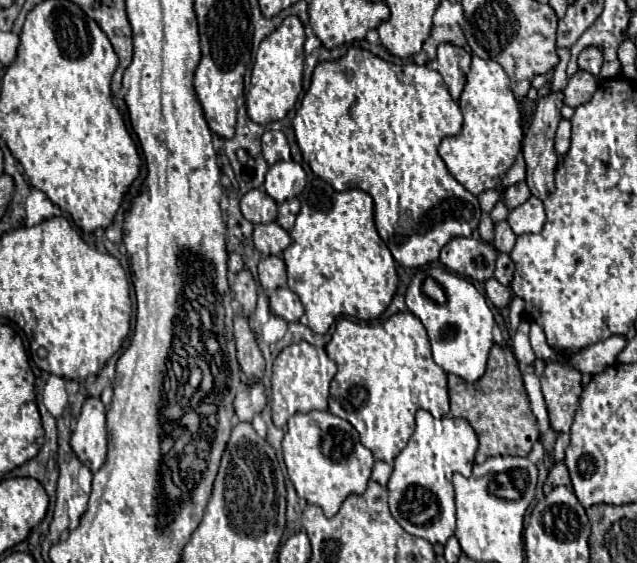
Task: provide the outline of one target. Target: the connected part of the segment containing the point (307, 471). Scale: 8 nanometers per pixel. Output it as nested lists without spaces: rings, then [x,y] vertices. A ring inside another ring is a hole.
[[[313,410],[307,414],[297,412],[289,418],[287,431],[283,438],[283,460],[289,472],[289,480],[295,486],[297,494],[305,498],[309,504],[317,504],[323,508],[325,516],[335,516],[343,504],[343,500],[351,494],[361,496],[367,490],[367,482],[371,478],[371,470],[375,464],[375,458],[369,448],[365,448],[359,440],[359,432],[343,418],[333,416],[331,412]]]

